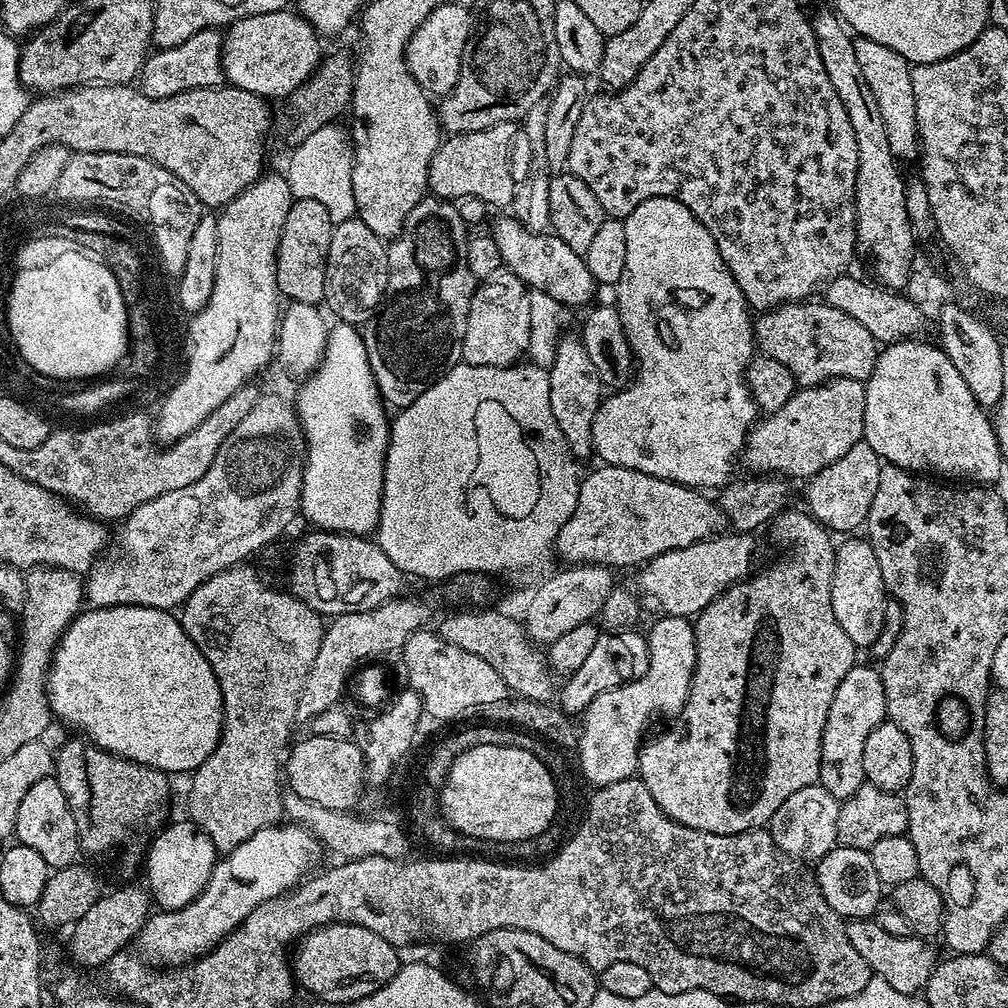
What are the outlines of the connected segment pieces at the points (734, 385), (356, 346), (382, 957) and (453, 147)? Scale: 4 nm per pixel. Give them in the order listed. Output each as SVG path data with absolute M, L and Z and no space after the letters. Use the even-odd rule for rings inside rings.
M655 196L643 200L630 215L623 217L623 221L626 226L626 266L622 270L620 283L616 285L615 307L621 314L622 326L625 328L629 346L632 347L632 355L635 357L634 379L627 386L621 387L615 393L617 396L605 395L601 399L592 427L592 447L595 455L597 457L600 455L604 464L638 470L654 478L684 484L693 490L700 490L699 488L719 490L733 479L732 467L735 466L736 460L738 464L741 459L744 445L748 443L750 433L758 419L756 402L752 399L752 392L746 383L748 364L758 352L753 313L734 274L726 266L726 262L722 262L722 254L718 254L718 246L714 238L710 238L710 230L706 230L706 226L698 222L696 215L686 206L682 206L682 202L672 199L671 196Z
M336 322L328 329L324 356L315 371L303 381L296 392L294 407L304 433L304 458L299 515L321 532L342 532L346 536L368 536L377 531L384 493L384 458L390 435L389 417L384 417L386 405L380 396L361 329L354 324Z
M327 924L307 932L295 945L291 966L303 991L305 988L313 992L328 1004L346 1006L358 998L366 998L366 994L374 994L374 990L394 978L402 963L402 957L396 952L399 952L397 945L386 942L386 938L374 934L374 930L366 930L366 926Z
M502 122L477 132L458 132L441 139L428 170L428 192L453 202L461 202L473 196L484 204L507 209L516 196L517 177L512 177L512 164L508 155L512 152L512 139L518 136L517 125Z

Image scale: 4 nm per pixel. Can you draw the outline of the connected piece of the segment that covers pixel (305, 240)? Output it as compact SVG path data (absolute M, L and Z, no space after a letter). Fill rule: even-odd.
M310 198L293 199L276 251L276 290L285 301L319 305L326 290L326 258L334 225L330 214Z

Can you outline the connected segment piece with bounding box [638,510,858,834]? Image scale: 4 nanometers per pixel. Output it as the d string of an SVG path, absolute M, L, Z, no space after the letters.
M785 510L772 521L770 531L780 544L788 544L788 556L773 562L769 568L760 573L749 575L738 584L731 584L721 596L714 598L710 606L706 606L695 617L696 630L696 668L692 672L692 685L684 709L680 711L676 724L669 732L661 734L657 740L649 739L640 749L640 767L638 779L650 790L650 798L662 806L662 810L674 822L682 826L690 826L694 830L702 830L710 834L738 834L760 830L771 821L772 815L790 798L790 794L798 794L798 790L806 790L806 786L817 783L820 779L820 763L822 762L822 736L826 726L826 718L830 714L830 702L834 702L834 694L846 678L846 674L858 662L858 649L850 638L846 638L846 630L838 626L838 618L834 616L832 605L832 583L834 582L834 562L837 545L832 544L833 537L829 529L818 523L807 511L792 512Z

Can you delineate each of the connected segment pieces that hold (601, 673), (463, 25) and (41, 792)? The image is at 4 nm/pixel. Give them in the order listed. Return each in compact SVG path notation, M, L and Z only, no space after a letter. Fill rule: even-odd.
M629 630L627 632L601 631L598 642L590 650L590 655L584 659L582 666L574 670L571 676L563 681L564 689L559 689L558 707L565 714L582 714L598 698L598 694L606 694L606 690L614 690L623 684L634 682L646 674L650 666L648 653L648 638L643 631Z
M445 2L434 10L416 27L404 51L404 61L410 74L425 90L437 92L443 98L454 90L462 66L462 54L466 50L474 31L474 16L460 4Z
M55 775L42 778L42 782L34 782L30 790L18 805L18 822L14 833L21 844L30 846L48 864L49 869L65 868L77 863L82 849L78 838L78 822L74 822L74 814L70 814L70 802L66 802L66 794L62 794L62 786L58 786Z

